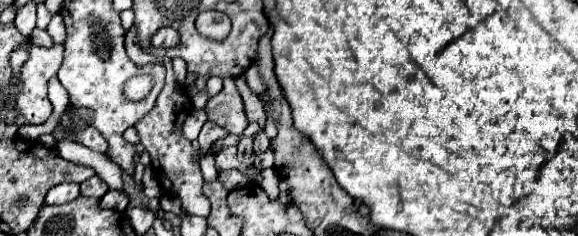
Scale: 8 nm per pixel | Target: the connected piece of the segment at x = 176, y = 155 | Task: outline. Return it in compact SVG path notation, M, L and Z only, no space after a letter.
M166 56L163 64L166 66L166 83L164 83L164 89L160 91L160 95L158 95L152 111L148 111L142 119L138 119L134 127L138 131L140 143L150 153L152 169L156 171L156 177L158 177L160 187L166 193L180 197L184 213L188 213L188 215L208 215L210 203L208 203L208 197L204 197L204 193L202 193L204 179L202 179L200 167L196 163L192 163L192 157L196 157L198 151L194 151L192 145L190 145L190 141L184 139L182 133L180 133L184 119L192 111L192 101L188 99L186 91L180 93L176 81L174 81L172 60Z

